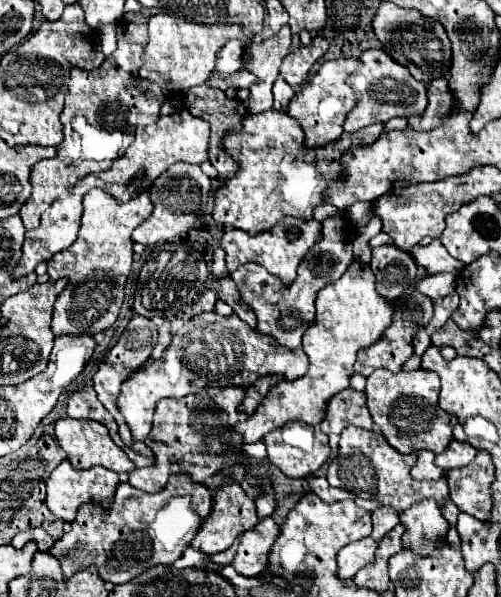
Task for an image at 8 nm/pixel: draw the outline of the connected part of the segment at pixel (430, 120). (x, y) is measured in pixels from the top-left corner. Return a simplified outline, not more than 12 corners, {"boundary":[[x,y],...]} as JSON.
{"boundary":[[444,76],[428,84],[430,104],[408,120],[414,130],[434,130],[454,108]]}

